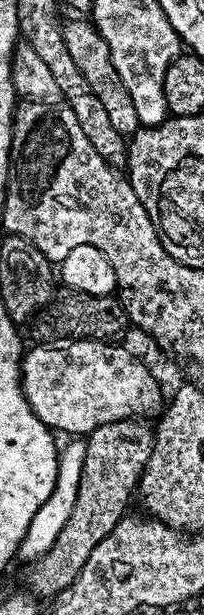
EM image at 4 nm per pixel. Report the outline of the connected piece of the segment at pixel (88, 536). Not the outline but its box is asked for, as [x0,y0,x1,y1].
[27,420,155,596]

